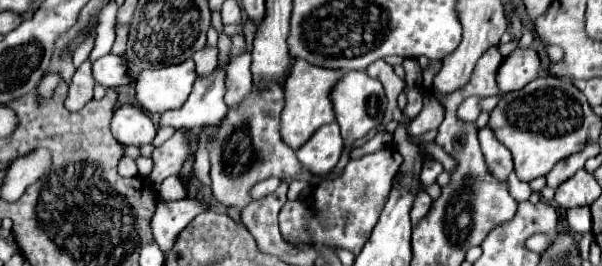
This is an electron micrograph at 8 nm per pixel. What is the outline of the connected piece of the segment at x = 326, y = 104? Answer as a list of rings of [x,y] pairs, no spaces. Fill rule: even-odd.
[[[296,59],[292,63],[290,73],[282,85],[284,87],[284,111],[280,113],[280,135],[284,143],[288,143],[288,147],[296,151],[310,139],[310,135],[318,127],[334,121],[334,111],[332,111],[332,103],[328,95],[330,95],[330,89],[334,87],[332,83],[336,83],[336,79],[340,77],[342,77],[342,71],[316,67],[304,59]]]

